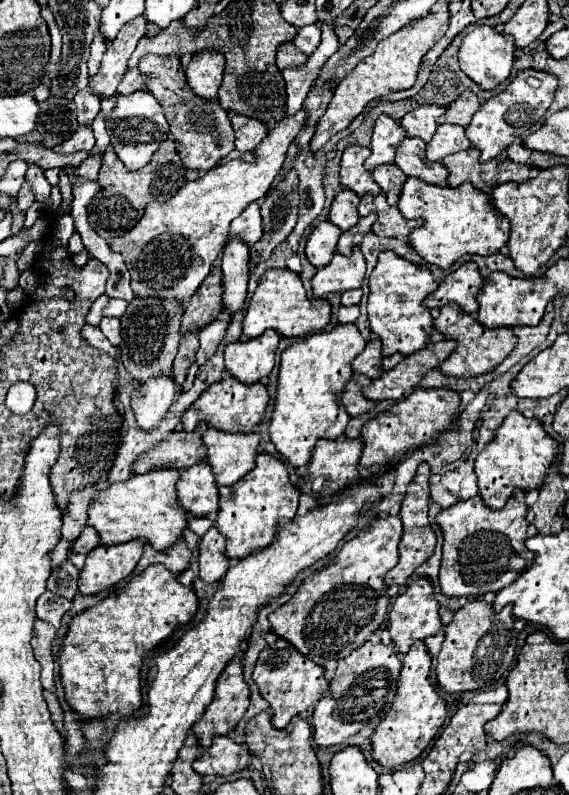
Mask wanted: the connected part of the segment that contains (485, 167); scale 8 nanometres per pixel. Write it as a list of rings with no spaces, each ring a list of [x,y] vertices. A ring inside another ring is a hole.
[[[468,148],[464,152],[456,152],[446,156],[442,164],[448,170],[448,186],[460,186],[462,182],[472,182],[482,192],[490,194],[494,186],[502,182],[524,182],[530,178],[530,168],[522,164],[514,164],[510,160],[490,160],[486,164],[478,162],[480,152],[476,148]]]

